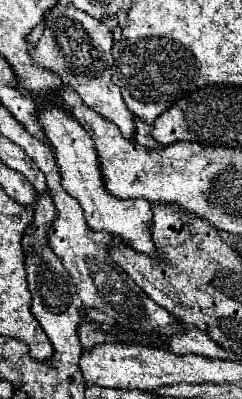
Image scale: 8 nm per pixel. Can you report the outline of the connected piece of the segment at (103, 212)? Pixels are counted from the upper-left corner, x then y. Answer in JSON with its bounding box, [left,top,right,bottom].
[40,103,158,257]

